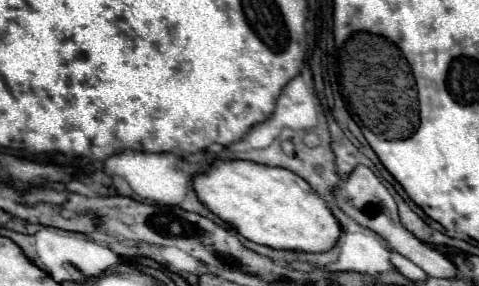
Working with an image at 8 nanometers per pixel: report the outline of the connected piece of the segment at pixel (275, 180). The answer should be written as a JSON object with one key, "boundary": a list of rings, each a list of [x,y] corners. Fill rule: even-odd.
{"boundary":[[[216,161],[210,171],[194,177],[198,199],[242,237],[280,251],[330,251],[342,225],[326,201],[296,173],[252,161]]]}

